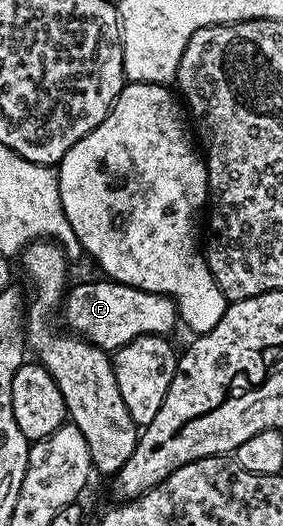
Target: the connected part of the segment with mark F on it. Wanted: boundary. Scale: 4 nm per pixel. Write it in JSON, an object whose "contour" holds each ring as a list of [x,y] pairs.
{"contour":[[[101,280],[102,282],[78,282],[69,287],[60,307],[60,318],[67,322],[77,337],[91,342],[101,350],[113,352],[124,344],[145,334],[169,335],[174,322],[179,321],[173,298],[165,294],[153,294],[137,290],[123,282]]]}

